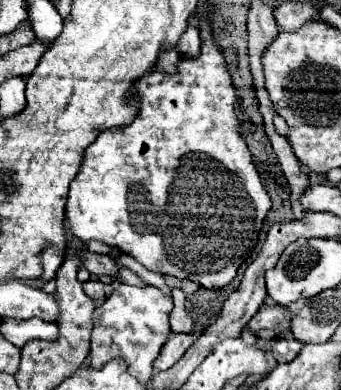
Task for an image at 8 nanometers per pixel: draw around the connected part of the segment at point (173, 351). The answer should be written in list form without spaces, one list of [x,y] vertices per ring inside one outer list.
[[[196,325],[196,333],[192,335],[186,335],[186,333],[178,333],[178,335],[172,335],[166,345],[162,347],[158,359],[154,361],[154,369],[158,371],[164,371],[164,369],[170,369],[176,361],[180,361],[180,357],[186,353],[186,349],[198,339],[198,335],[204,331],[202,325]]]

